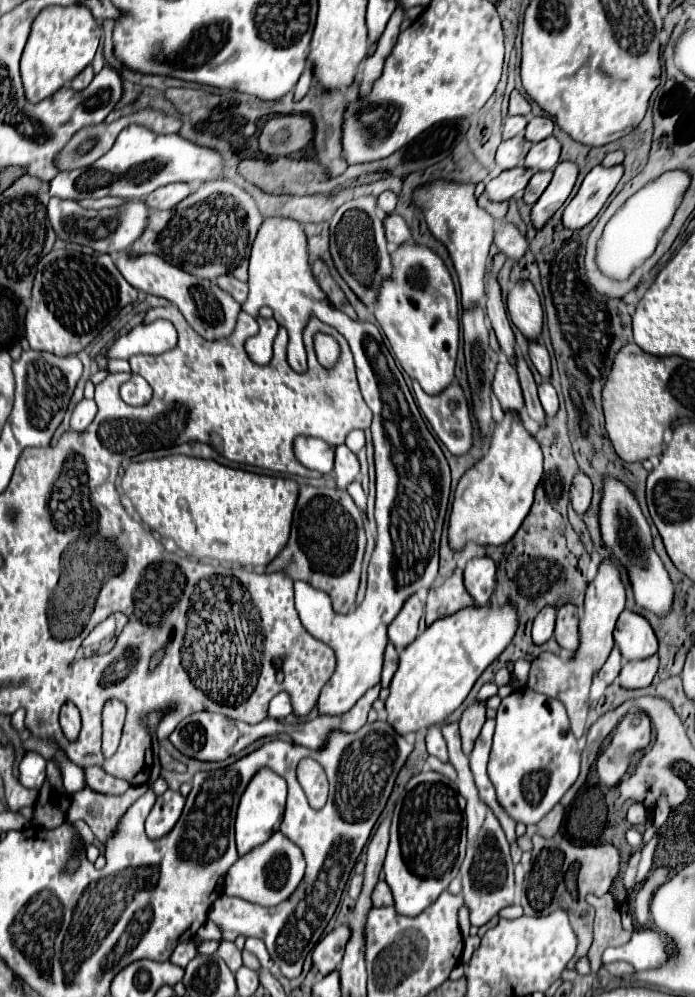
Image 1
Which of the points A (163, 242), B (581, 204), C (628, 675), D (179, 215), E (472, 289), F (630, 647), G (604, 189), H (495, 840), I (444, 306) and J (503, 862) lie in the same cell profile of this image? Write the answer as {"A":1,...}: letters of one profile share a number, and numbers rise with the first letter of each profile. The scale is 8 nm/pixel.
{"A":1,"B":2,"C":3,"D":1,"E":4,"F":5,"G":2,"H":6,"I":7,"J":6}

